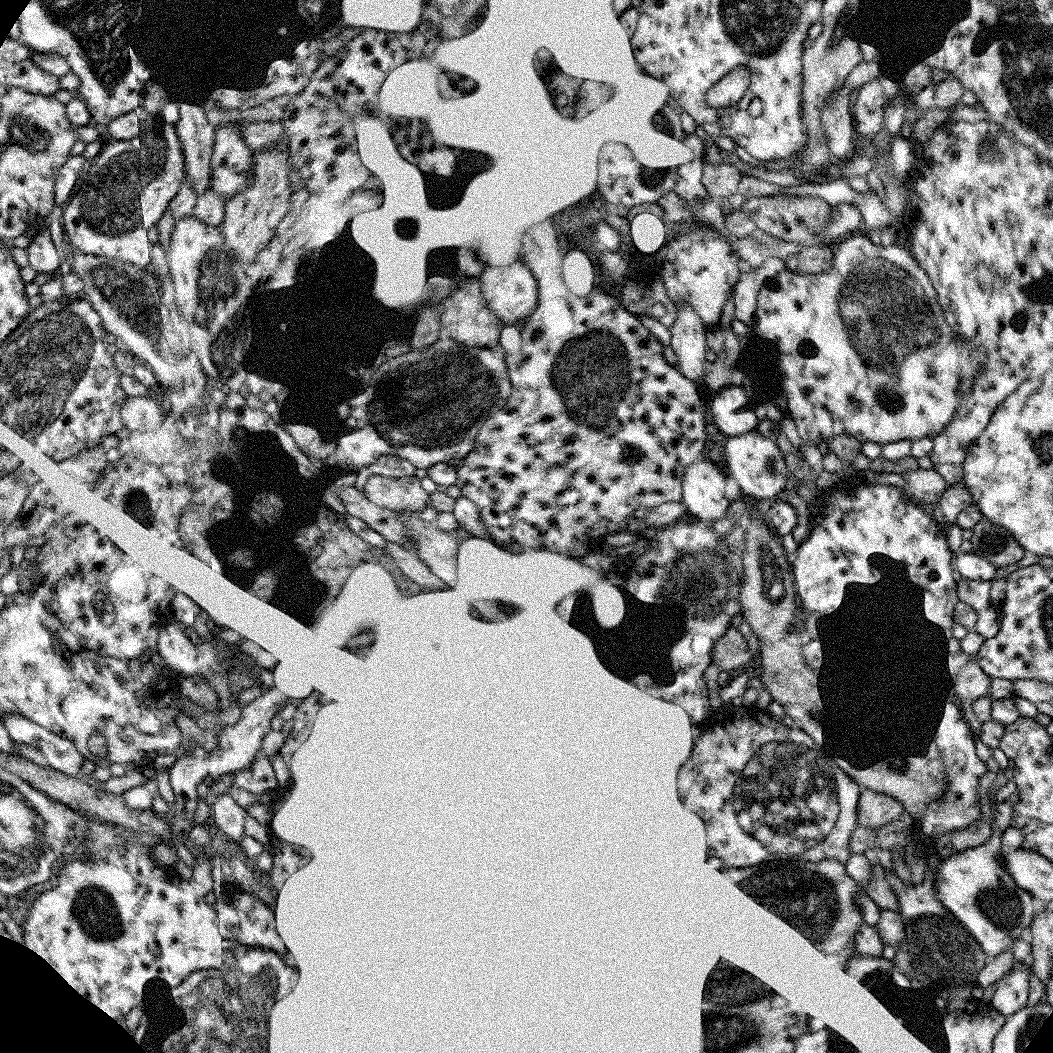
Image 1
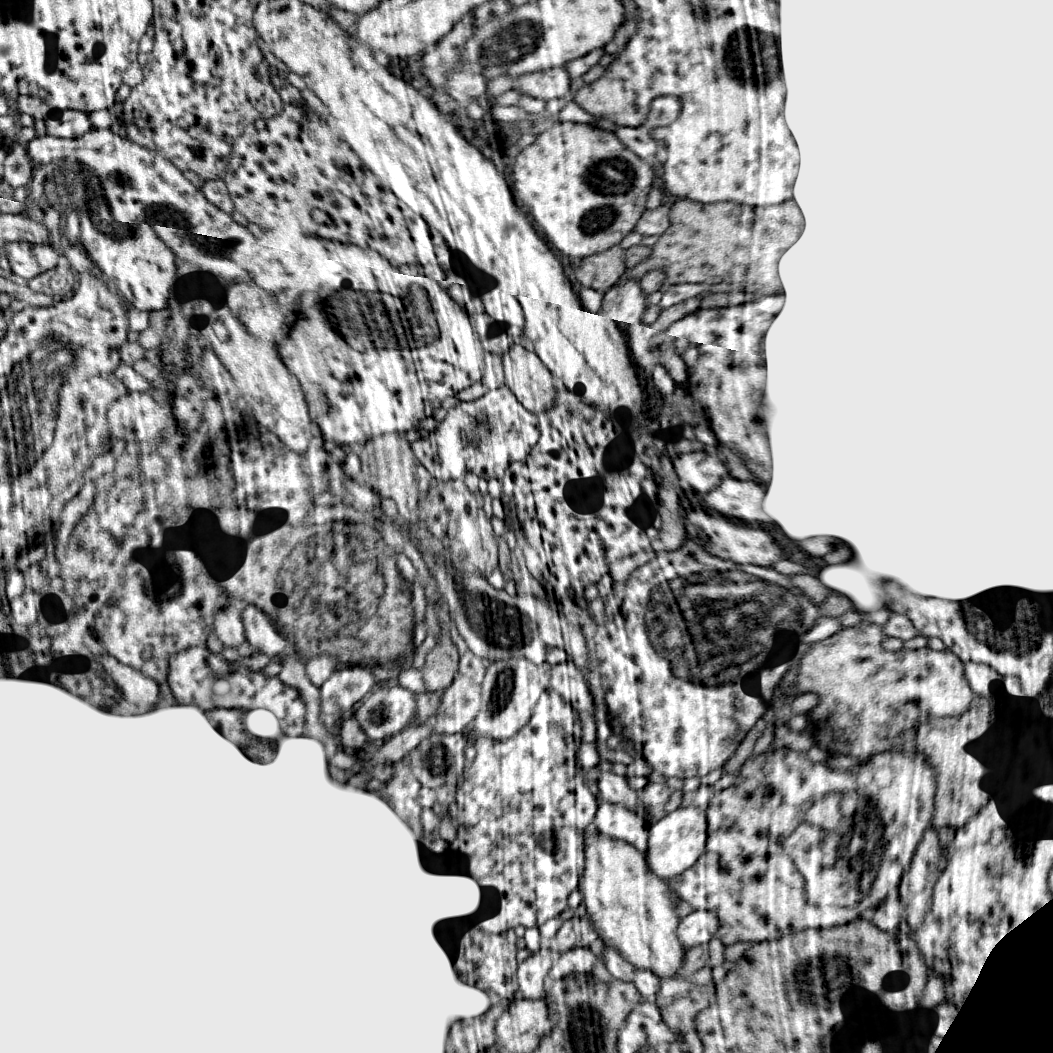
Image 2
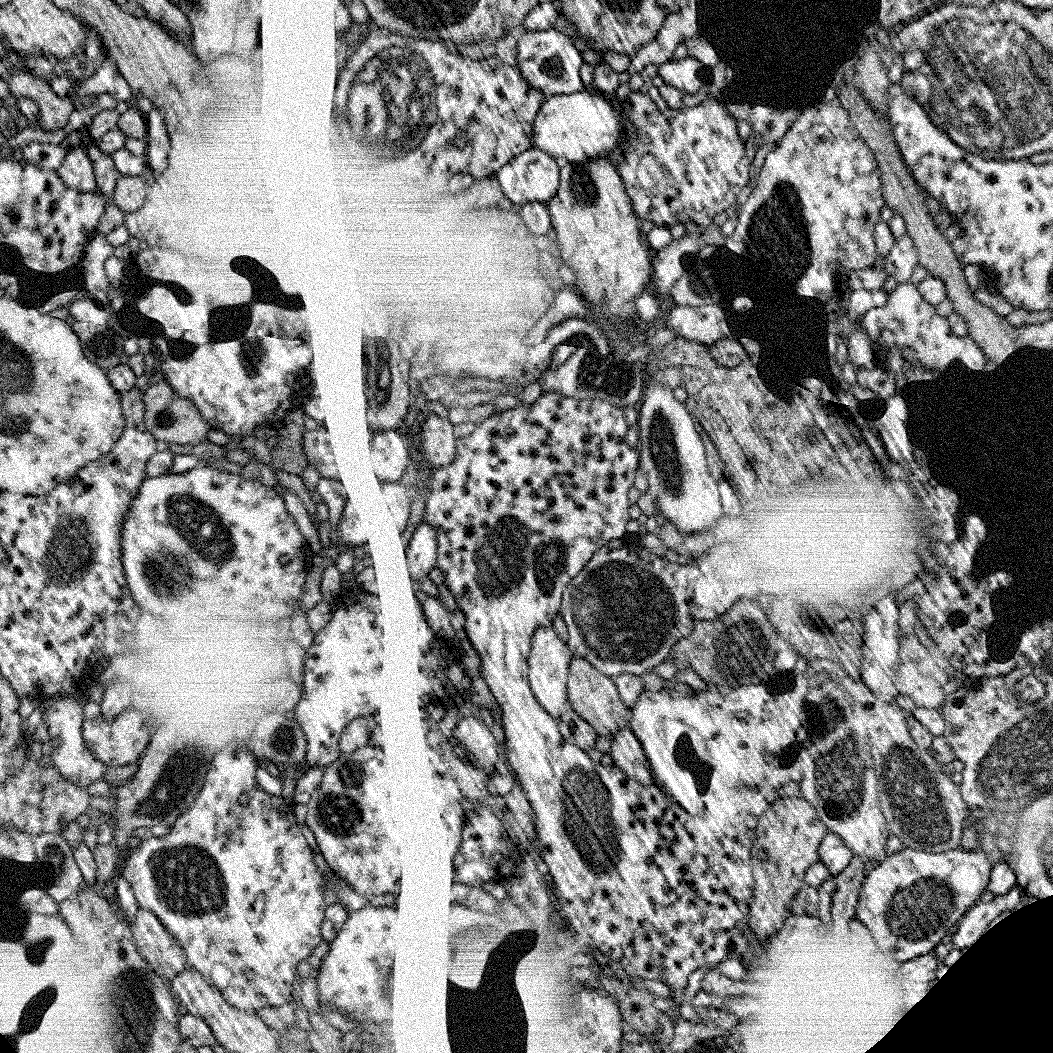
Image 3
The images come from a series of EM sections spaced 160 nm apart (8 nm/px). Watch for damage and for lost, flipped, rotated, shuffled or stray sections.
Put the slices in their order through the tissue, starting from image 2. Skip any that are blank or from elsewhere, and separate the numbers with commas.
2, 1, 3

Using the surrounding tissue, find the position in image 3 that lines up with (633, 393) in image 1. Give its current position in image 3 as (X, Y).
(471, 539)

